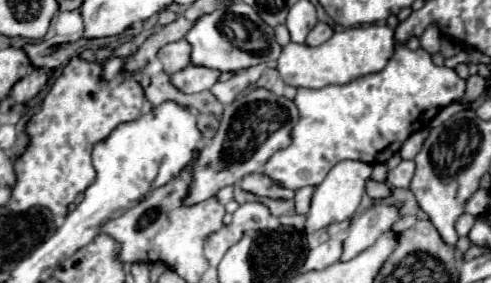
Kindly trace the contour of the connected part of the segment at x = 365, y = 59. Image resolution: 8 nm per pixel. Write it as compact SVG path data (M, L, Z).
M385 23L351 27L337 31L329 41L317 47L289 43L287 47L283 47L281 57L277 59L277 73L285 85L293 87L319 89L333 83L347 83L367 73L381 71L387 65L389 57L393 55L393 47L395 47L393 29Z

